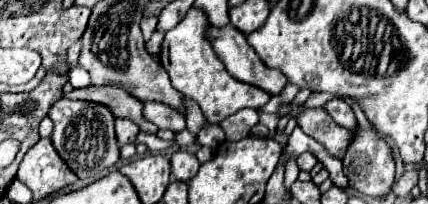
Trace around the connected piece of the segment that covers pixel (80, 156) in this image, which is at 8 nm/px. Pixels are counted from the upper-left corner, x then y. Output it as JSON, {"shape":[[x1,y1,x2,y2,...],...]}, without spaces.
{"shape":[[60,99,50,107,50,119,54,121,52,131,52,143,58,151,58,155,64,159,64,163,80,177,92,177,108,167,112,167,120,159,120,145,116,141,114,133,114,115,108,111,108,107,100,103,88,103,88,101,70,101]]}

